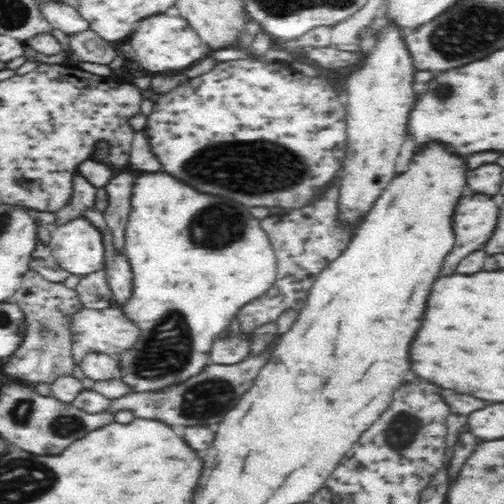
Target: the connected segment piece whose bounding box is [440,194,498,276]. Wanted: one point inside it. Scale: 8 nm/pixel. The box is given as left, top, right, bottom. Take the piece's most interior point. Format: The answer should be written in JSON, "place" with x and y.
{"place":[474,219]}

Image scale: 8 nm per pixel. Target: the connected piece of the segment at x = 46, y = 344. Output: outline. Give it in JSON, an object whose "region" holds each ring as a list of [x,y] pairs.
{"region":[[[29,269],[12,302],[24,311],[27,331],[20,350],[6,362],[6,374],[26,382],[42,382],[49,385],[60,375],[72,374],[75,366],[71,354],[72,335],[66,322],[72,312],[83,308],[76,291],[61,282],[46,280],[41,274]]]}

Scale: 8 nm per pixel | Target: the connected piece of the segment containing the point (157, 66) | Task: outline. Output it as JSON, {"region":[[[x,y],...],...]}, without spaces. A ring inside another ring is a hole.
{"region":[[[154,14],[154,16],[144,18],[140,22],[138,32],[130,36],[130,44],[136,50],[136,58],[140,60],[140,66],[144,66],[150,72],[182,70],[210,54],[210,48],[200,40],[200,36],[194,32],[194,28],[184,18],[166,16],[166,14]]]}

